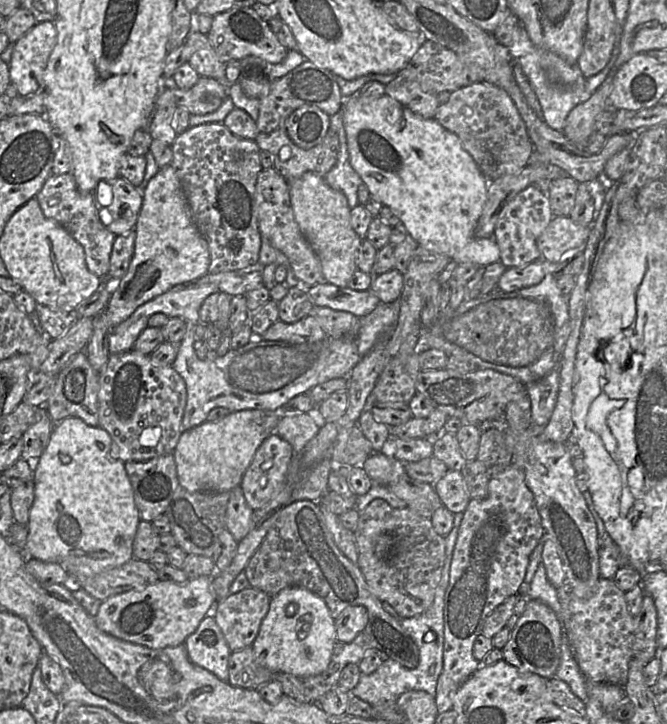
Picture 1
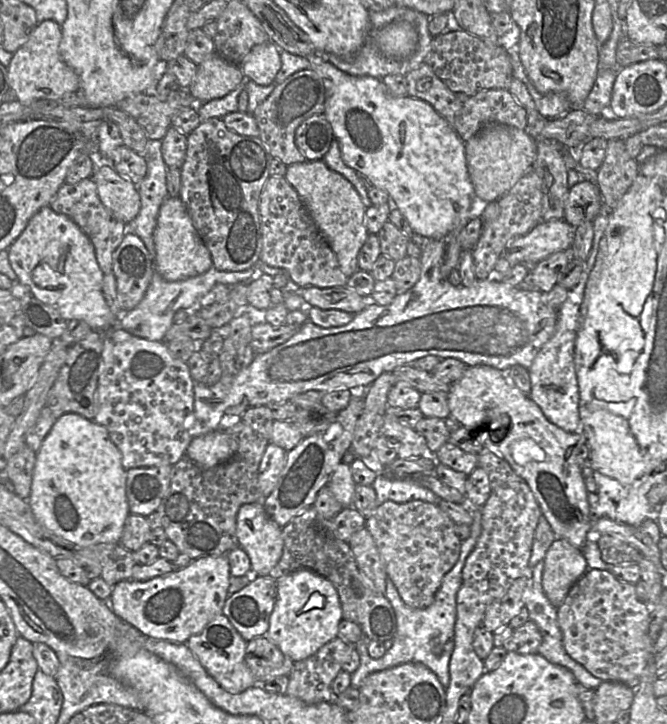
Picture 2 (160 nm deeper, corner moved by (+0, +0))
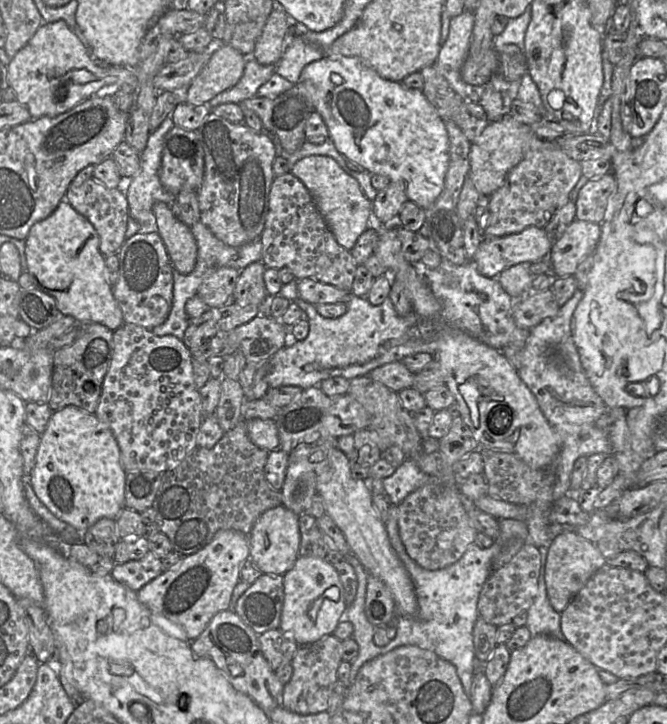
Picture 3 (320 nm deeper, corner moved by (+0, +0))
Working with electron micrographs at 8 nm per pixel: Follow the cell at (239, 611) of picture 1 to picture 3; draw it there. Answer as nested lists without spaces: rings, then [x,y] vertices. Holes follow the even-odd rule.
[[[262,574],[241,595],[233,610],[257,635],[261,635],[279,628],[283,600],[283,575]]]

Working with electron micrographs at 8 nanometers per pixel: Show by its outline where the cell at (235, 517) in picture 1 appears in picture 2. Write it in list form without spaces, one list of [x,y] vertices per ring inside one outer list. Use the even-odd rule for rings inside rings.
[[[262,502],[244,504],[240,507],[236,519],[236,535],[239,546],[250,559],[254,575],[269,575],[282,556],[284,541],[282,528],[268,516]]]

